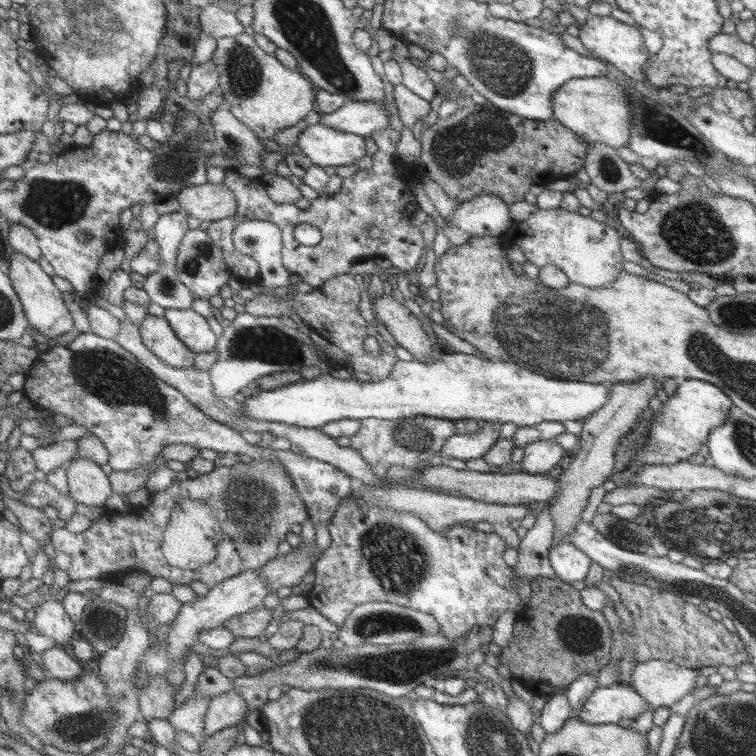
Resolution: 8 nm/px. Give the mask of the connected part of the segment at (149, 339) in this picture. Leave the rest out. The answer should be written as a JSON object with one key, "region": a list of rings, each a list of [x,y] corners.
{"region":[[[148,314],[146,320],[141,324],[141,333],[146,346],[169,365],[178,368],[194,367],[196,354],[181,339],[181,336],[178,336],[166,316]]]}

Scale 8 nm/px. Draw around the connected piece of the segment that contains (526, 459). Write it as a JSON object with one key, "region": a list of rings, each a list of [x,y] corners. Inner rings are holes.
{"region":[[[556,441],[532,442],[524,446],[524,456],[520,463],[522,473],[544,475],[558,465],[563,465],[563,448]]]}

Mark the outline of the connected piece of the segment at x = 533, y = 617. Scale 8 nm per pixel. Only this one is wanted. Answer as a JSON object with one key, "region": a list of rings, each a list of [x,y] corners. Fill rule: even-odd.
{"region":[[[538,577],[530,582],[531,598],[519,610],[513,626],[509,645],[499,658],[516,679],[528,691],[552,696],[566,693],[566,688],[576,678],[589,674],[596,679],[598,672],[610,662],[613,644],[611,627],[601,611],[592,610],[581,601],[581,590],[574,589],[570,583],[558,578]]]}

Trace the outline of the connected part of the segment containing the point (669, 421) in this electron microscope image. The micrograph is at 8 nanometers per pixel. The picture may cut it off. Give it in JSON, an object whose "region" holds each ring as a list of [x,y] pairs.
{"region":[[[686,379],[680,380],[678,389],[673,396],[662,402],[663,406],[652,418],[651,430],[643,448],[636,451],[634,458],[638,465],[672,465],[687,461],[700,452],[702,445],[706,445],[708,436],[714,428],[724,424],[728,413],[735,405],[726,393],[715,384]]]}

